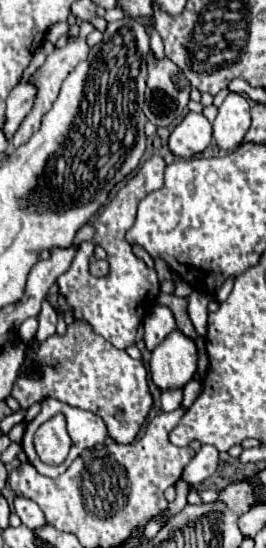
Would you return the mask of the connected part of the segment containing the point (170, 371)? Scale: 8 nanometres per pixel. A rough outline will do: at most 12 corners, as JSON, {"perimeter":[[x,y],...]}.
{"perimeter":[[174,330],[152,350],[160,388],[182,388],[196,372],[192,338]]}

